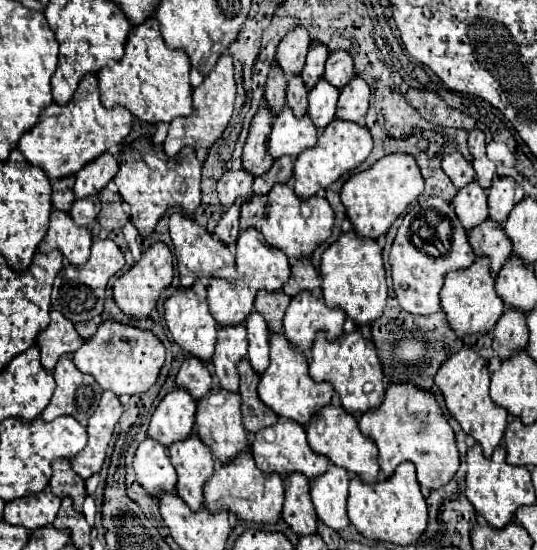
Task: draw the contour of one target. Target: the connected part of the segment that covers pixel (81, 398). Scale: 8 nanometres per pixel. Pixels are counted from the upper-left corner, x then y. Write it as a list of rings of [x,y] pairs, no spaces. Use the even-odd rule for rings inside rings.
[[[61,356],[53,370],[53,378],[57,382],[57,388],[41,418],[49,422],[57,416],[69,414],[83,426],[87,426],[89,416],[99,404],[103,392],[101,386],[95,382],[93,376],[79,372],[71,356]]]

